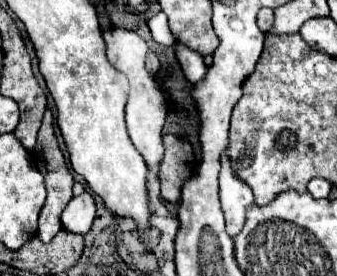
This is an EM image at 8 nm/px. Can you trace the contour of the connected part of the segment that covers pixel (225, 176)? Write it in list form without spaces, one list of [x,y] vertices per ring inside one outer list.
[[[227,149],[221,155],[219,197],[221,197],[221,207],[223,207],[223,213],[225,213],[225,219],[227,219],[227,233],[231,237],[235,237],[245,223],[247,205],[253,203],[253,191],[233,171]]]

